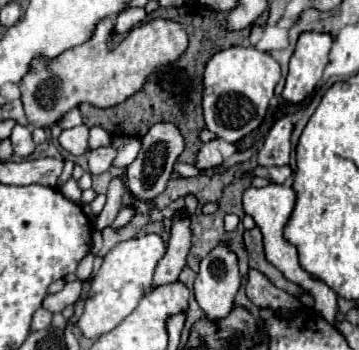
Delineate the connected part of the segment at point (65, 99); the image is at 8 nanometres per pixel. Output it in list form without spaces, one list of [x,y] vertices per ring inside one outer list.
[[[110,18],[100,20],[98,28],[94,28],[94,36],[90,36],[86,44],[78,44],[54,60],[34,60],[34,68],[30,68],[20,82],[22,102],[30,124],[50,128],[64,112],[82,102],[98,108],[120,104],[142,88],[146,76],[154,72],[154,68],[178,60],[188,46],[186,30],[174,20],[156,18],[132,28],[116,50],[106,48],[108,28]]]

